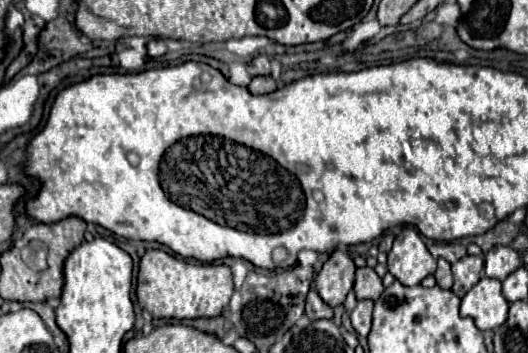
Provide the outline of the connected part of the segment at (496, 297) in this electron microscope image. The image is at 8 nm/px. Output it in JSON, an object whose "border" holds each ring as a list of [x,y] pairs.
{"border":[[[482,278],[464,298],[460,306],[464,318],[472,318],[478,330],[494,330],[508,318],[508,300],[502,296],[502,282]]]}

